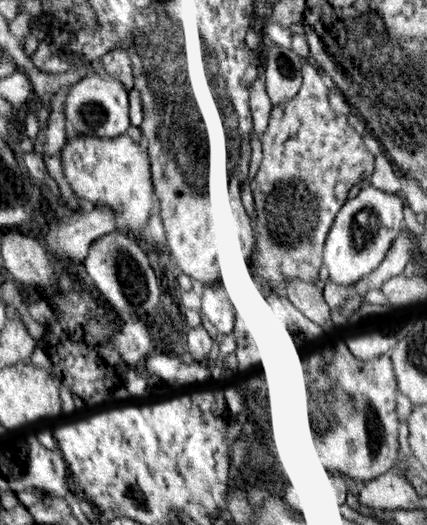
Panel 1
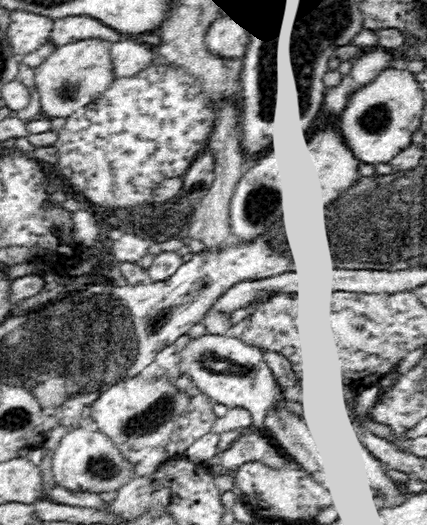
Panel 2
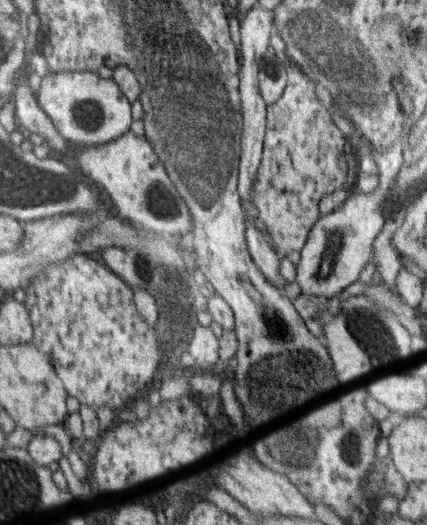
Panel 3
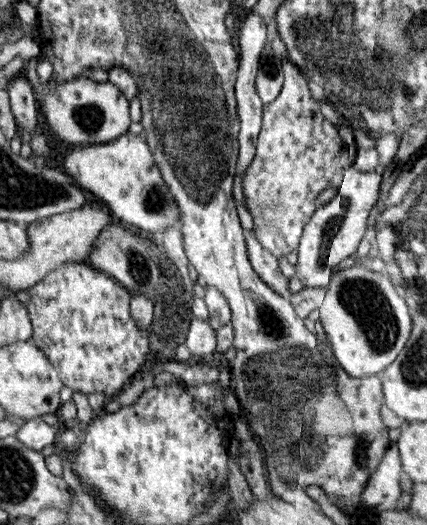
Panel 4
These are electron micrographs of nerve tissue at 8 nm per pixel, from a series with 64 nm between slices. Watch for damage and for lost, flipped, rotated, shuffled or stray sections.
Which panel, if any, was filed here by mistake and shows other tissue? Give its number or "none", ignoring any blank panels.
none

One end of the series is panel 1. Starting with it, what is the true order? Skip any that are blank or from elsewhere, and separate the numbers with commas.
1, 4, 3, 2

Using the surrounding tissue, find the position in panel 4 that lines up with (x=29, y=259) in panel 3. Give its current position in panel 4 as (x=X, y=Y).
(x=24, y=261)

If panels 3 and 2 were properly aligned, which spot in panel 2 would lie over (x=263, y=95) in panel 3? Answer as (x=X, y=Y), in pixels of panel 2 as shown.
(x=419, y=292)

